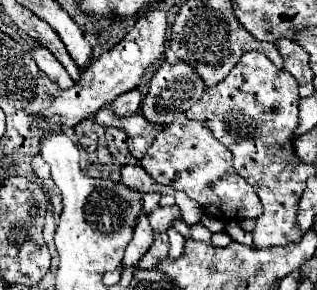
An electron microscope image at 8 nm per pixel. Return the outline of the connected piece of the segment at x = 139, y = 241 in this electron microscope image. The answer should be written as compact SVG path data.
M141 214L139 216L139 226L135 228L135 234L125 250L125 258L121 262L121 268L133 268L133 270L139 270L139 260L145 256L145 252L149 250L149 246L153 244L155 240L155 232L153 228L149 226L147 222L147 216Z

